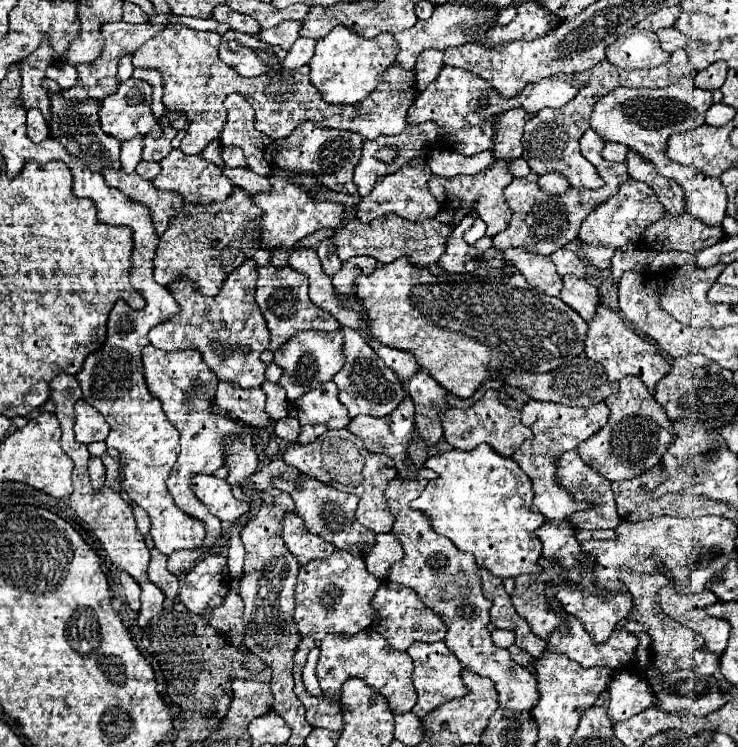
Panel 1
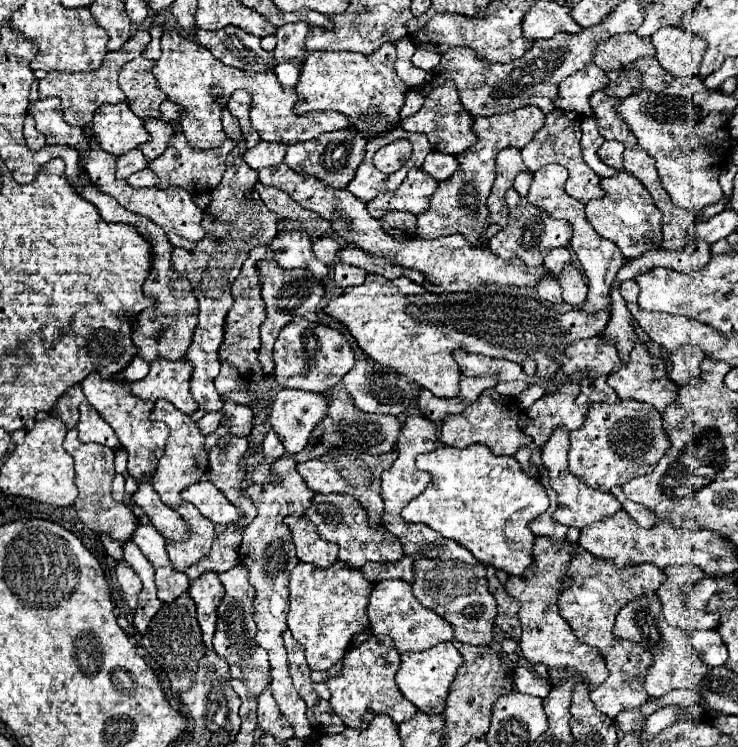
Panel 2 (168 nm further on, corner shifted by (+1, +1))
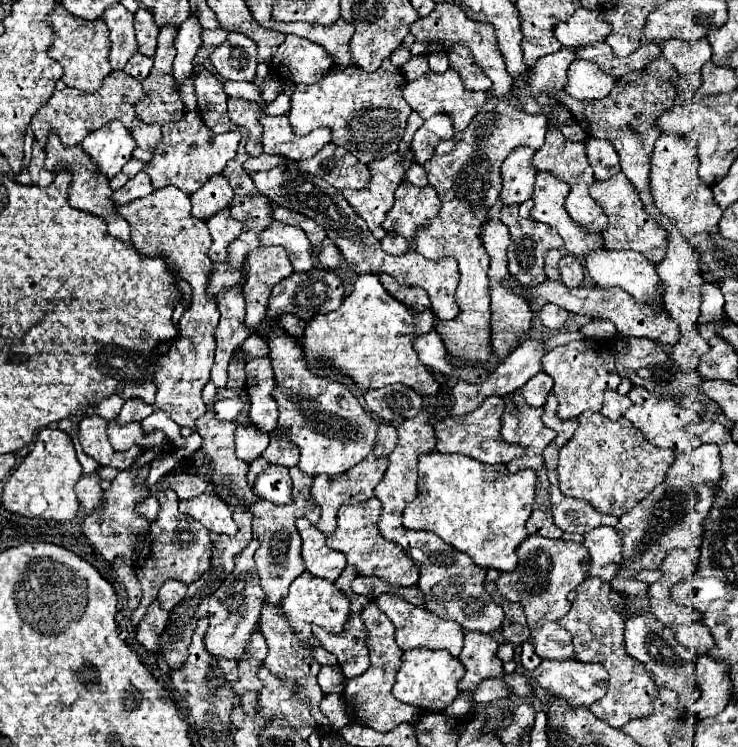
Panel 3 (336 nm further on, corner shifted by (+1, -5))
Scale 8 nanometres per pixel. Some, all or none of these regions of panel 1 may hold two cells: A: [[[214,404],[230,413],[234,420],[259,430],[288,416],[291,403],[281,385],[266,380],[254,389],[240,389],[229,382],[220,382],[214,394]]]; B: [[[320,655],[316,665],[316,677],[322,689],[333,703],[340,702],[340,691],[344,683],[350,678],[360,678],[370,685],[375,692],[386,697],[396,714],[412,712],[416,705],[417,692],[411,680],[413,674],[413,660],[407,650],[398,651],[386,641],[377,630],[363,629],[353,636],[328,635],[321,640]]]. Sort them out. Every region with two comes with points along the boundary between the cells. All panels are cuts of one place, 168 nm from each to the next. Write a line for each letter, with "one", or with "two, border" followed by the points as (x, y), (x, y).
A: two, border (260, 386), (265, 396), (264, 411), (274, 421)
B: one

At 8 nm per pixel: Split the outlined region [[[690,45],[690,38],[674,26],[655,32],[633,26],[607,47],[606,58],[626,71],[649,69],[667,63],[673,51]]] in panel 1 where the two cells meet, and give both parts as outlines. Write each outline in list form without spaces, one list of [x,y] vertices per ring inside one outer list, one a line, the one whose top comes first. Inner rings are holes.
[[[636,26],[616,37],[606,49],[606,58],[626,71],[658,67],[670,57],[668,51],[661,49],[654,31],[639,30]]]
[[[674,26],[659,29],[654,32],[657,36],[661,49],[668,51],[669,54],[677,49],[689,49],[691,42],[685,33],[681,33]]]

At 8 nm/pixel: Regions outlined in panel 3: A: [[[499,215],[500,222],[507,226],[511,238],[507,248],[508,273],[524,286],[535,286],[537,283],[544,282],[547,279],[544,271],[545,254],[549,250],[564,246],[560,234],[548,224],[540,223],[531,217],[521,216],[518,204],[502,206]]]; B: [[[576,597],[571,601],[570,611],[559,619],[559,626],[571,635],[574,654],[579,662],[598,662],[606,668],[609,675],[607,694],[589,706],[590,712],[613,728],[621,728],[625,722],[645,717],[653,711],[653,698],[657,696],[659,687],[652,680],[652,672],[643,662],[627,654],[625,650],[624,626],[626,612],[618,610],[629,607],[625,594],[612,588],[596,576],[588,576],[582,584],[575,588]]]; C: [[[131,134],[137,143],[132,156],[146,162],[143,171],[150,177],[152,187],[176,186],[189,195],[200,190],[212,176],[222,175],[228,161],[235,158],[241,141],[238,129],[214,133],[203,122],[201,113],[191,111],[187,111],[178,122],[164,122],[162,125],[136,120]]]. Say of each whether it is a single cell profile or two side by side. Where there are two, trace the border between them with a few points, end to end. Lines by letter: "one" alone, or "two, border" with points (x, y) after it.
A: one
B: one
C: two, border (161, 125), (161, 140), (153, 150), (152, 157), (146, 163)

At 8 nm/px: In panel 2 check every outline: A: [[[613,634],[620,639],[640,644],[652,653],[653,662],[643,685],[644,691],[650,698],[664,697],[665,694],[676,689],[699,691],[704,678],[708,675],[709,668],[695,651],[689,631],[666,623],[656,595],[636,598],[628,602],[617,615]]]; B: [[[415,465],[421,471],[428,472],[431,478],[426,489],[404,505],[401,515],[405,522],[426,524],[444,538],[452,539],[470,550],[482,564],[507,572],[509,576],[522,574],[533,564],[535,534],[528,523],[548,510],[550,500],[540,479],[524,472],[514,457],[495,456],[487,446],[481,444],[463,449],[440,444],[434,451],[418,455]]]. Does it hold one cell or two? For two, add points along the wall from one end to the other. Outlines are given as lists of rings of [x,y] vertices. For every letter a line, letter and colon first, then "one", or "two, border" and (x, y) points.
A: one
B: one

